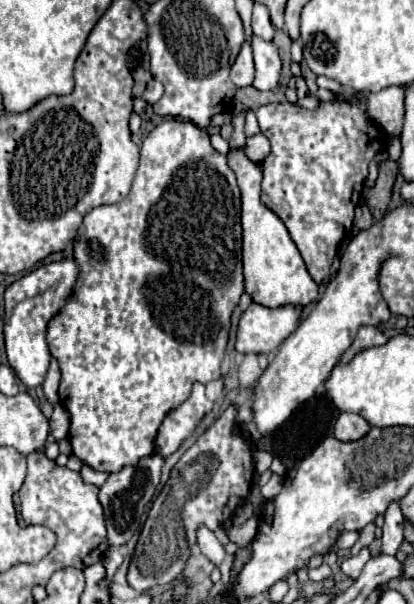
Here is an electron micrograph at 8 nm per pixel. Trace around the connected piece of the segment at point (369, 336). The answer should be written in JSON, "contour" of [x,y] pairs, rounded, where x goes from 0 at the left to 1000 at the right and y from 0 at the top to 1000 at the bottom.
{"contour":[[[874,538],[850,565],[850,571],[841,575],[841,581],[821,591],[821,598],[845,598],[870,578],[889,578],[889,575],[908,575],[908,571],[928,571],[928,565],[937,565],[923,548],[913,541],[899,541],[899,538]]]}

